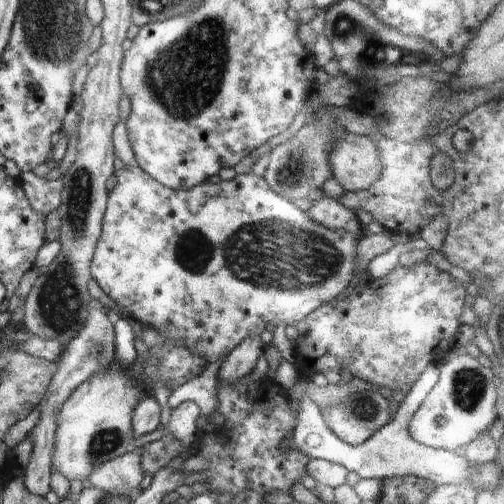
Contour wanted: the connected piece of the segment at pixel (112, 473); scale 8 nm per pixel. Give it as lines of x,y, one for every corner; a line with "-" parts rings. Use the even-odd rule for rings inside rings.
142,446
119,460
102,461
98,463
88,476
90,485
100,490
120,493
134,498
141,490
140,481
144,474
141,467

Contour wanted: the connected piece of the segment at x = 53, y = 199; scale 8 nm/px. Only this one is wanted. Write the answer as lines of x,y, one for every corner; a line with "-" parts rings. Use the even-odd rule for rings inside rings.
32,171
20,173
19,178
34,212
46,218
48,214
58,210
63,189
62,179
49,181
46,178
38,177

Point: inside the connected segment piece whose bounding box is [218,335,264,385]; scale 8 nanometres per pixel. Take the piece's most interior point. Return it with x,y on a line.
241,362

